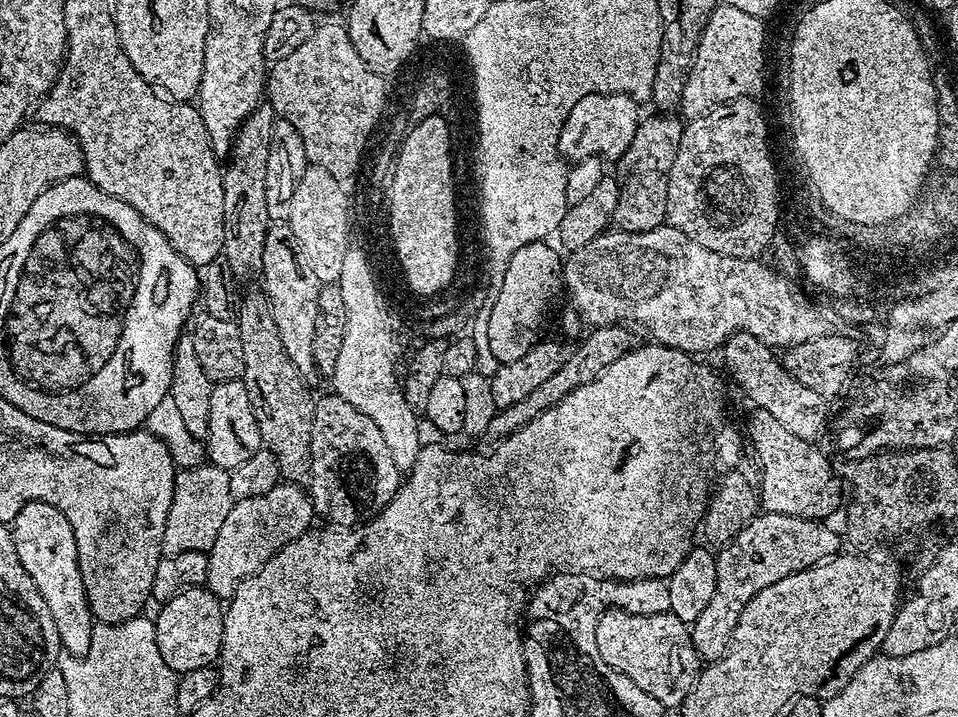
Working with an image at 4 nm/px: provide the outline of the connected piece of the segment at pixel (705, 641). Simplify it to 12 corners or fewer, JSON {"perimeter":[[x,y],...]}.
{"perimeter":[[761,511],[715,553],[714,595],[690,626],[723,656],[766,586],[841,551],[807,516]]}

